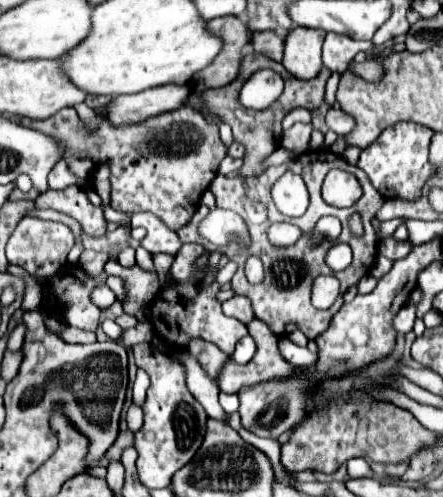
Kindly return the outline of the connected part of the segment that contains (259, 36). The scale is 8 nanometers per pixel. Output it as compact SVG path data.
M252 32L252 48L276 62L282 60L282 46L284 46L284 38L278 36L276 32Z

